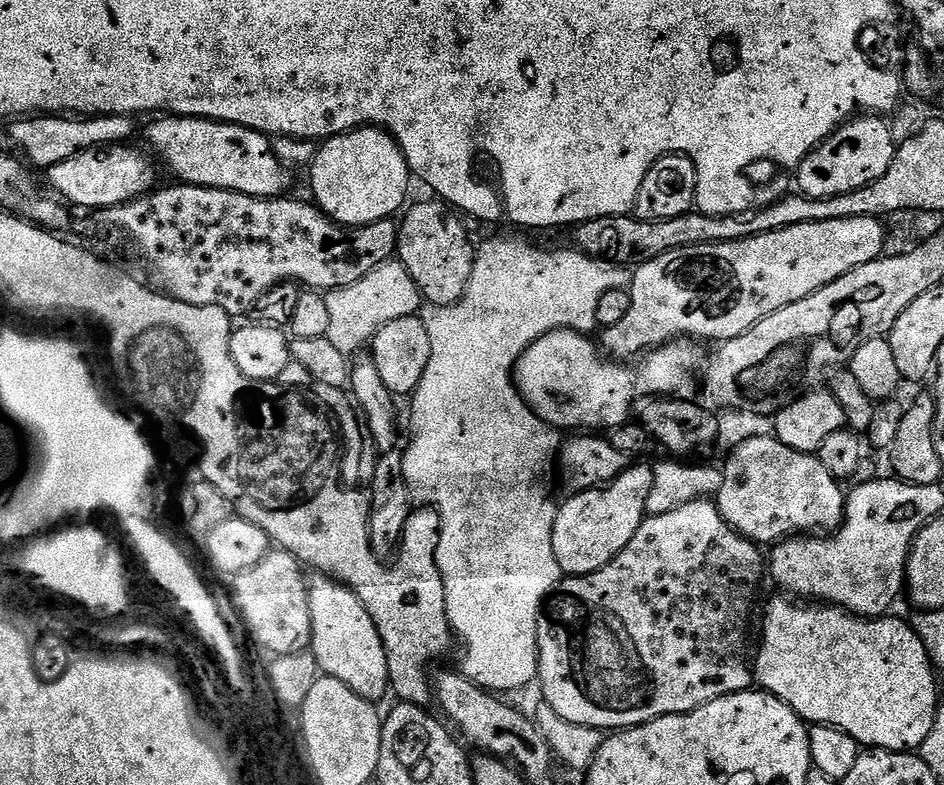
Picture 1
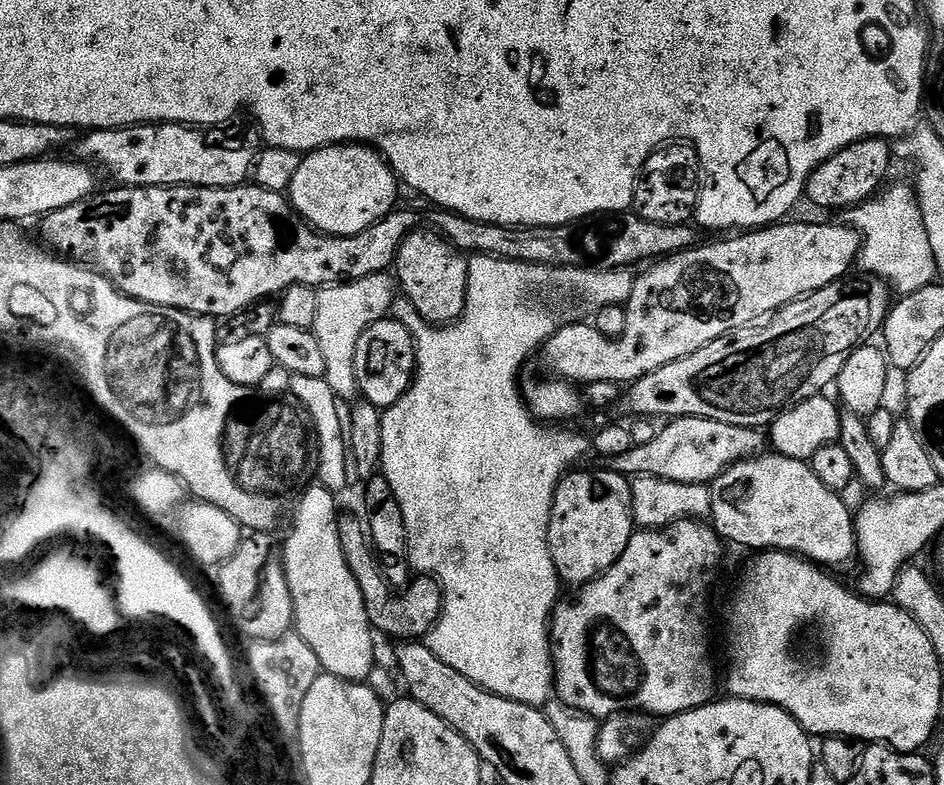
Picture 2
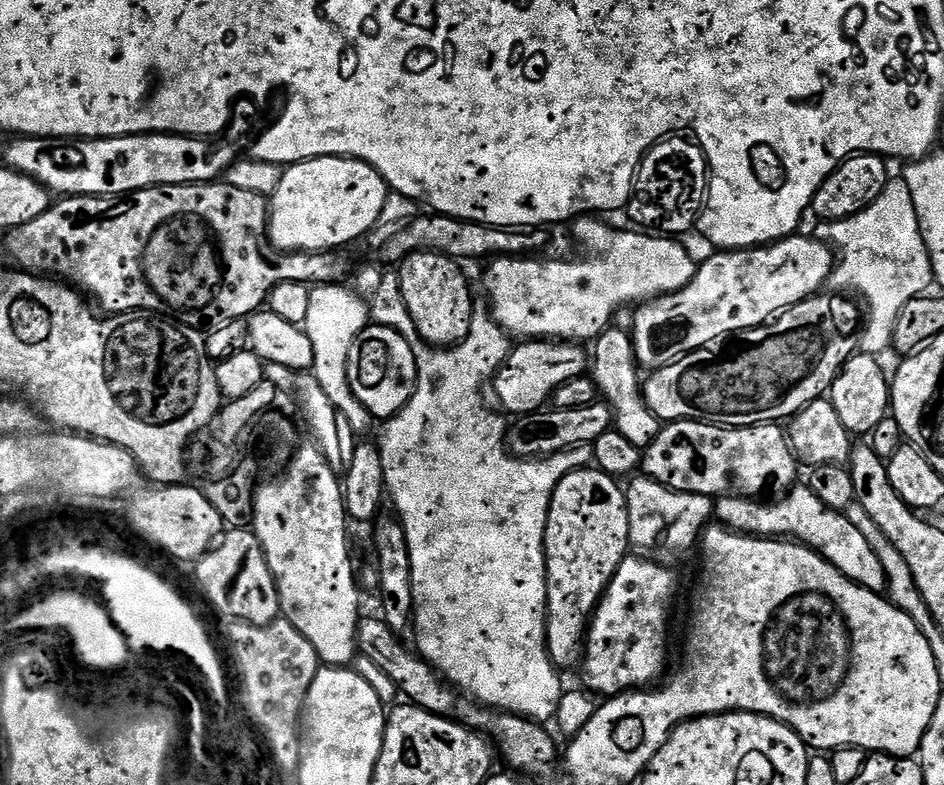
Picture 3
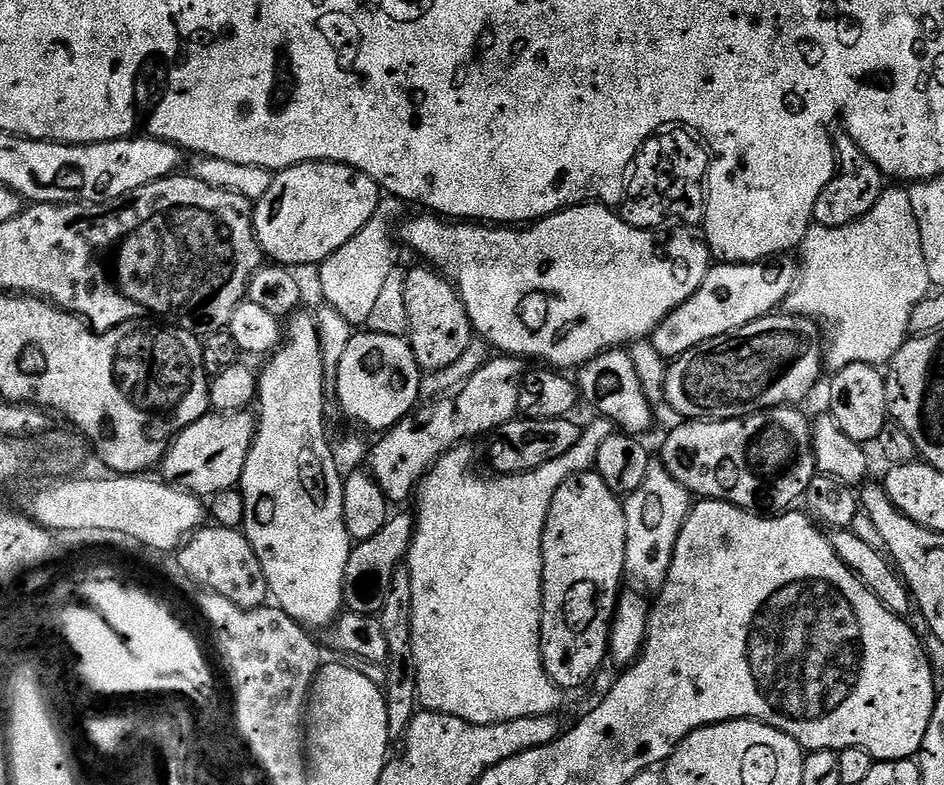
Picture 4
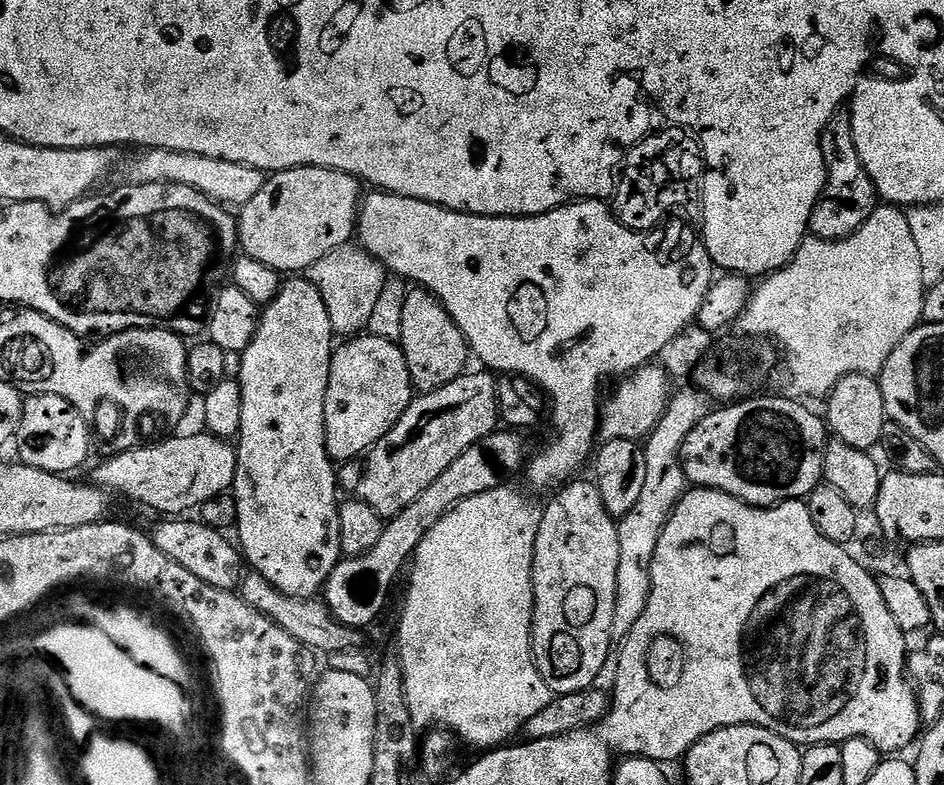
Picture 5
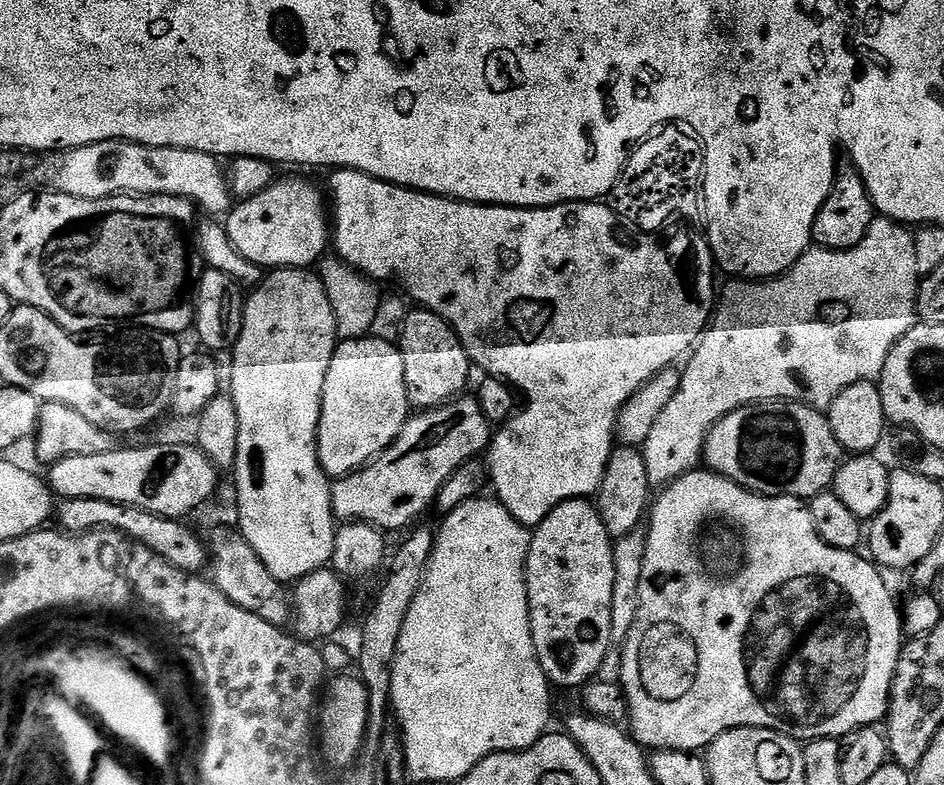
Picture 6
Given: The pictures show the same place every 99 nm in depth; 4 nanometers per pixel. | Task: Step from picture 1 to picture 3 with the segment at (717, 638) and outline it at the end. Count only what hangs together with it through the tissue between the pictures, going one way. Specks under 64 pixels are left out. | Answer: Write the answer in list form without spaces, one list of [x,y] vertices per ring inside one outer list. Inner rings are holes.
[[[640,554],[624,557],[588,626],[582,657],[584,680],[593,693],[601,692],[601,697],[619,696],[622,692],[655,685],[665,675],[668,619],[676,600],[676,576],[652,560],[655,559]]]

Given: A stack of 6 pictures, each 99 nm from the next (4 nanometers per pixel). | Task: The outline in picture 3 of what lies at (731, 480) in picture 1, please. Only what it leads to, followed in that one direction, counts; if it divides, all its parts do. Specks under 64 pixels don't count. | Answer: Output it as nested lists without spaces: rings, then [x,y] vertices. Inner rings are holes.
[[[796,486],[787,494],[773,499],[772,504],[763,504],[760,498],[749,498],[739,494],[725,494],[715,501],[714,516],[719,523],[733,532],[742,532],[750,536],[769,538],[791,538],[826,558],[846,578],[871,592],[883,593],[887,589],[887,574],[882,562],[870,548],[866,537],[858,526],[854,526],[843,512],[835,512],[826,502],[806,486]]]

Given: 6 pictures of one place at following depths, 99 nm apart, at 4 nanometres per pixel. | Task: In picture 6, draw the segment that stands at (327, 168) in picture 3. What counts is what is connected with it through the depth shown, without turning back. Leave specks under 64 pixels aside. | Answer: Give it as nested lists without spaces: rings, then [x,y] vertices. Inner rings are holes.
[[[277,179],[258,195],[249,196],[243,202],[237,203],[232,211],[227,213],[226,227],[230,242],[236,247],[238,254],[265,270],[308,268],[325,255],[324,247],[329,247],[330,244],[330,212],[326,207],[325,193],[323,196],[308,180]]]

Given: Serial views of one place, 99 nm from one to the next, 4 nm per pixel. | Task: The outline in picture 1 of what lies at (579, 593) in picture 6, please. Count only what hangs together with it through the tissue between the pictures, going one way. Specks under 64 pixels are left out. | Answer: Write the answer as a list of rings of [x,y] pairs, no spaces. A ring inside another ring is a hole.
[[[644,462],[633,463],[607,486],[591,488],[588,492],[578,492],[567,497],[569,500],[559,505],[554,522],[554,558],[558,558],[558,566],[565,577],[585,576],[591,572],[602,570],[623,550],[630,538],[638,534],[638,526],[646,519],[652,498],[652,468]]]

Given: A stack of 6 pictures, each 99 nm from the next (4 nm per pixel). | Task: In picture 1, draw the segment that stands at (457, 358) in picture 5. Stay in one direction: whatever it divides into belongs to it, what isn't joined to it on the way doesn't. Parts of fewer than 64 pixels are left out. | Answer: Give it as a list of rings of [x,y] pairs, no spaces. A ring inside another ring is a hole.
[[[439,198],[431,199],[414,205],[412,209],[409,207],[403,213],[404,221],[401,219],[398,224],[400,233],[396,243],[396,256],[402,266],[406,266],[410,278],[414,278],[421,297],[427,303],[450,306],[458,302],[458,298],[462,298],[470,282],[477,245],[472,244],[464,229],[465,221],[457,215],[452,205],[445,204]]]

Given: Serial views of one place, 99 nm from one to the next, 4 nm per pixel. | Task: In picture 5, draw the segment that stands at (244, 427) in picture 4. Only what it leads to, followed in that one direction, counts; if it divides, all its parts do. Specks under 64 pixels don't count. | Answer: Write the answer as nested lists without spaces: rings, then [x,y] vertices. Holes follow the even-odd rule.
[[[200,430],[197,436],[172,436],[161,444],[152,443],[156,442],[109,455],[93,470],[91,479],[109,493],[121,492],[168,518],[191,513],[191,508],[210,503],[236,483],[236,449],[227,439]]]

